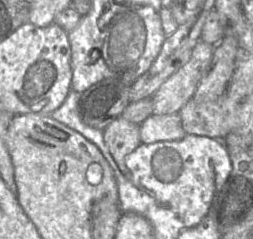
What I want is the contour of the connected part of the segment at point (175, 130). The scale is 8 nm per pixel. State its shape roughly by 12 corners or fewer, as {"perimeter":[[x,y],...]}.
{"perimeter":[[178,113],[151,115],[140,124],[143,144],[185,137]]}

